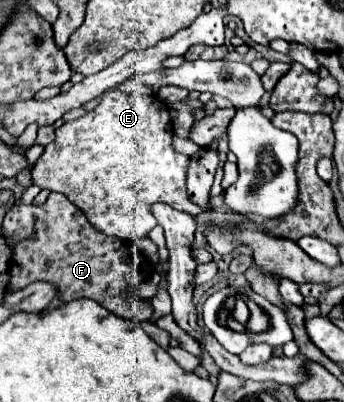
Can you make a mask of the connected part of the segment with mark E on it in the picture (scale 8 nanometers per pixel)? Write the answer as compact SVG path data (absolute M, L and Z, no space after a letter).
M112 88L100 96L100 104L86 116L64 122L56 128L56 138L46 146L44 154L32 166L32 182L40 188L62 192L78 208L82 208L88 220L104 234L120 240L142 240L154 228L154 216L150 206L154 202L166 202L176 210L198 216L204 212L192 204L186 192L188 156L174 150L174 126L168 106L156 96L134 96L120 88Z

